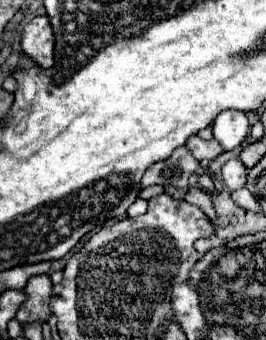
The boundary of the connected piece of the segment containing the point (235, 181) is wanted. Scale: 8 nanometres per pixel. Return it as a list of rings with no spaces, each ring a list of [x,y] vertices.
[[[239,159],[227,161],[227,163],[223,165],[221,175],[223,175],[225,185],[227,185],[231,191],[245,187],[245,181],[247,181],[247,169],[243,167],[243,163],[241,163]]]

